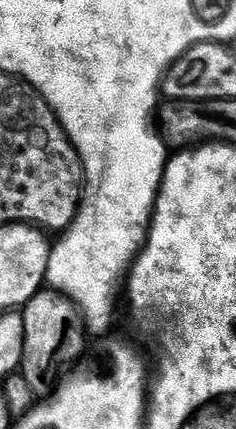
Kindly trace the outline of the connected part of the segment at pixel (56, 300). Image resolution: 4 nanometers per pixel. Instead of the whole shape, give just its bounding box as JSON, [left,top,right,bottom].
[19,287,87,395]

